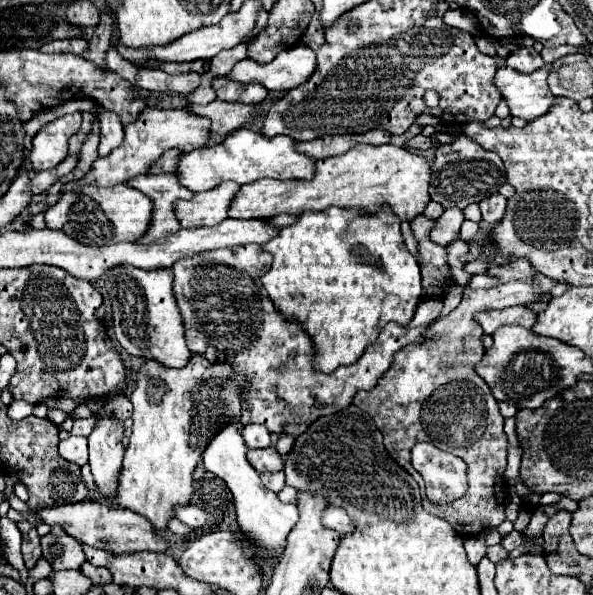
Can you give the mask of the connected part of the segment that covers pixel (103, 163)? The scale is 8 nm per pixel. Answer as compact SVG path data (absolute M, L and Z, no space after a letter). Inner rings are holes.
M145 107L143 113L139 113L139 117L135 119L135 123L125 125L125 141L111 151L109 157L99 157L93 163L93 169L79 181L71 181L63 187L63 191L71 191L79 189L79 183L87 183L87 185L97 185L97 187L111 187L111 185L119 185L129 181L135 175L147 173L147 169L151 167L151 163L155 163L163 151L167 149L179 149L181 153L187 151L195 151L199 147L205 147L209 137L211 137L211 121L195 115L193 111L187 111L187 107L183 109L161 109L161 107Z

